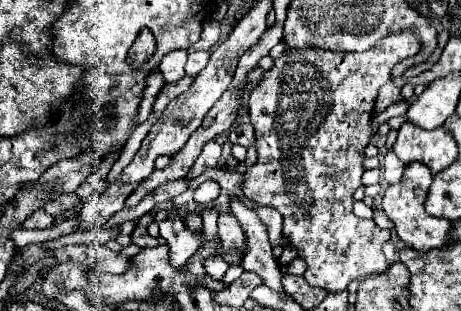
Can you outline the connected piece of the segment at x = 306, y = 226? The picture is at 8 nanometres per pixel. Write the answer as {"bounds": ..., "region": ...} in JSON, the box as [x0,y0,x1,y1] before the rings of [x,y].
{"bounds":[243,32,423,292],"region":[[[401,32],[401,34],[393,34],[387,36],[385,40],[379,40],[375,48],[361,52],[361,54],[351,54],[351,52],[333,52],[333,50],[323,50],[323,48],[303,48],[303,50],[287,50],[283,52],[283,56],[275,58],[275,64],[271,70],[267,70],[263,74],[263,78],[259,80],[257,86],[253,86],[251,96],[249,96],[249,118],[251,124],[255,126],[255,148],[257,148],[257,164],[253,168],[249,168],[245,172],[245,184],[243,184],[243,192],[249,200],[253,200],[255,204],[263,204],[263,206],[271,206],[277,212],[281,212],[283,216],[283,234],[289,238],[289,244],[299,248],[299,256],[307,262],[307,272],[303,274],[307,284],[313,288],[323,288],[327,292],[341,292],[349,286],[349,282],[353,280],[363,280],[371,274],[383,274],[389,268],[389,262],[381,250],[381,246],[389,240],[389,230],[381,230],[373,220],[361,220],[353,214],[353,192],[361,186],[361,176],[363,176],[363,150],[367,148],[367,144],[371,142],[371,138],[375,136],[373,130],[373,110],[375,110],[375,98],[377,98],[377,90],[389,82],[391,76],[391,68],[395,64],[399,64],[401,60],[419,54],[423,48],[421,38],[415,32]]]}

